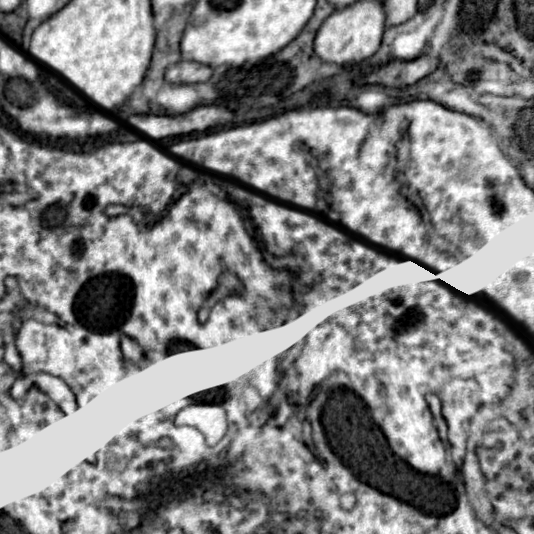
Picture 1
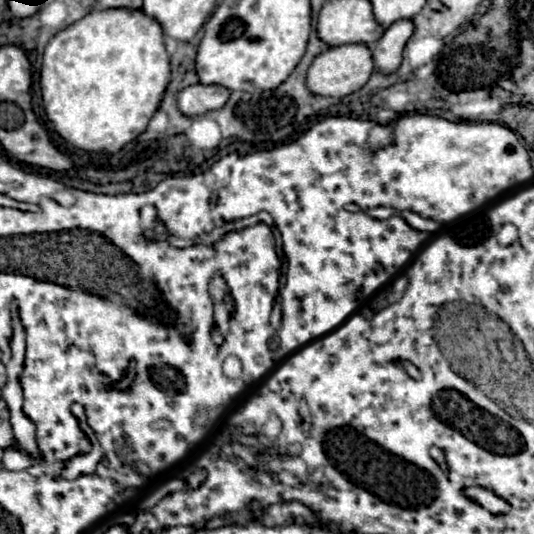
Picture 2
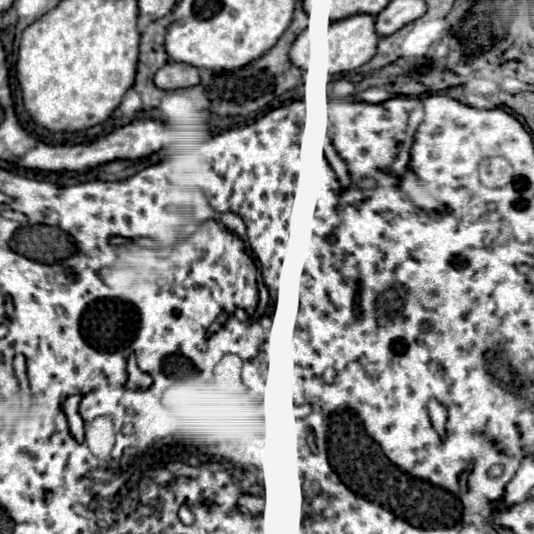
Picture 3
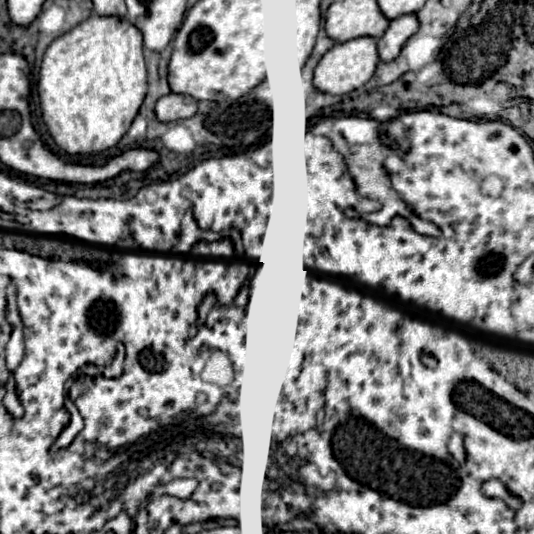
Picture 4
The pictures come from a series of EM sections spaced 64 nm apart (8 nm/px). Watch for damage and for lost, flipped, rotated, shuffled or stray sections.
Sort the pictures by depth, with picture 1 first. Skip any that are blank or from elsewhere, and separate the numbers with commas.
1, 3, 4, 2

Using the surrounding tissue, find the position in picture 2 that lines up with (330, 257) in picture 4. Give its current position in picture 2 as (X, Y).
(327, 244)

